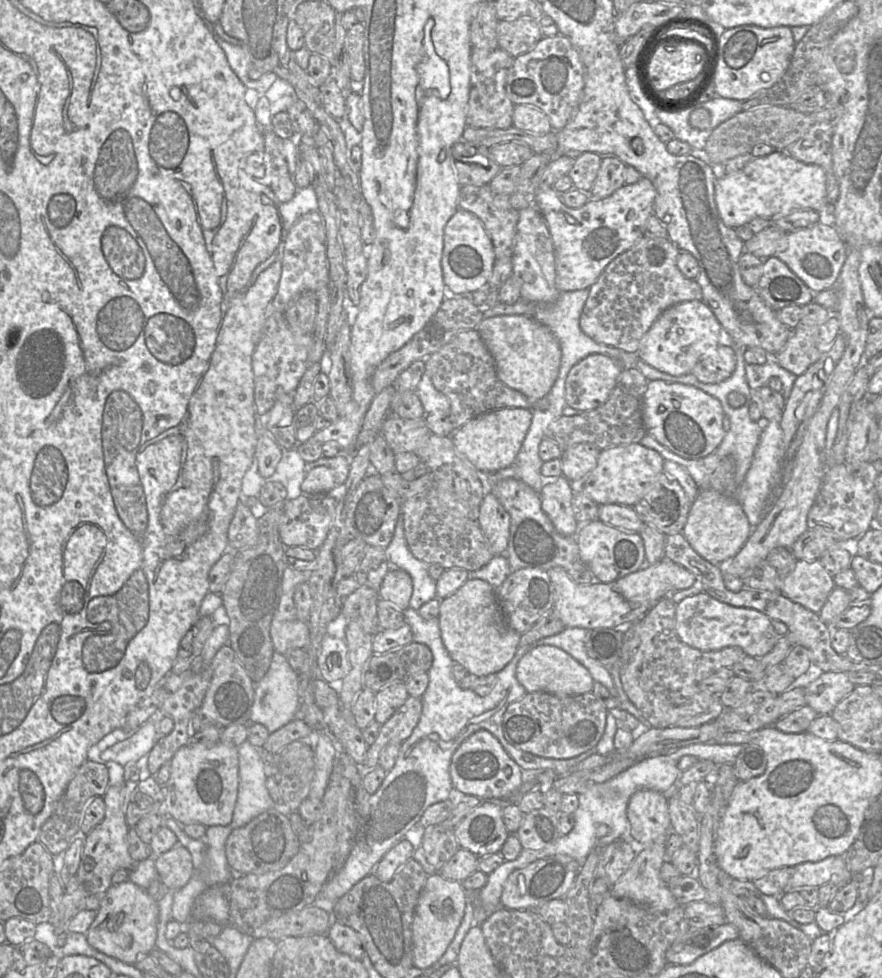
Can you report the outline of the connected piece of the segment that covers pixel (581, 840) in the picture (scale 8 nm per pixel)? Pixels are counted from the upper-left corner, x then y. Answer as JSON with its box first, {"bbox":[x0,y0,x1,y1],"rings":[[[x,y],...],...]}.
{"bbox":[478,744,742,915],"rings":[[[694,744],[679,748],[671,753],[663,755],[651,755],[641,759],[635,765],[617,774],[602,783],[590,783],[578,794],[579,807],[573,813],[575,825],[566,835],[562,835],[555,843],[543,849],[523,849],[520,855],[512,861],[504,861],[498,868],[488,875],[488,882],[478,891],[481,907],[488,915],[491,915],[501,907],[501,895],[507,878],[514,871],[524,868],[536,860],[550,856],[565,854],[574,858],[580,868],[588,854],[594,848],[604,848],[606,845],[617,842],[622,838],[628,838],[630,823],[627,818],[627,806],[633,793],[640,789],[652,789],[668,794],[677,784],[681,771],[677,767],[679,759],[690,755],[703,760],[710,760],[716,765],[732,764],[741,752],[742,744]]]}

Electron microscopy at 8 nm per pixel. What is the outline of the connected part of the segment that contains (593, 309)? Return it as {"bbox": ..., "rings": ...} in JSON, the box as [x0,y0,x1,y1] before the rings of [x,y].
{"bbox":[580,237,703,353],"rings":[[[642,237],[629,250],[613,259],[589,288],[580,317],[581,330],[597,343],[637,353],[642,338],[662,312],[682,302],[703,300],[696,280],[686,278],[678,269],[676,261],[679,253],[680,249],[670,239]]]}

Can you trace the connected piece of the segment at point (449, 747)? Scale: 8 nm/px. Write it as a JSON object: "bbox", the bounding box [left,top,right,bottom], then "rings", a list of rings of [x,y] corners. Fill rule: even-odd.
{"bbox":[322,607,618,902],"rings":[[[410,607],[402,612],[405,623],[412,630],[412,642],[425,644],[433,655],[432,665],[427,671],[429,684],[421,697],[422,714],[412,734],[401,744],[394,767],[387,773],[379,789],[369,796],[362,807],[361,816],[359,816],[359,832],[354,846],[343,867],[329,878],[322,889],[322,897],[330,902],[341,898],[357,882],[372,873],[384,855],[404,839],[406,833],[420,821],[429,806],[454,797],[455,789],[450,775],[452,757],[458,747],[475,732],[479,730],[491,732],[526,774],[538,773],[546,769],[558,774],[570,774],[571,767],[592,755],[615,753],[614,737],[618,727],[614,712],[608,713],[605,731],[598,744],[578,756],[567,759],[546,758],[517,749],[506,740],[503,732],[502,722],[507,707],[527,693],[517,680],[517,665],[527,652],[537,646],[555,646],[568,653],[590,672],[594,682],[604,685],[618,700],[618,692],[609,669],[586,653],[585,643],[591,630],[579,627],[565,628],[555,635],[541,638],[532,644],[518,646],[514,657],[502,670],[486,676],[475,675],[476,678],[471,687],[462,689],[453,675],[455,662],[441,639],[439,619],[426,620],[417,610]],[[479,686],[490,687],[490,693],[480,696],[476,691]]]}

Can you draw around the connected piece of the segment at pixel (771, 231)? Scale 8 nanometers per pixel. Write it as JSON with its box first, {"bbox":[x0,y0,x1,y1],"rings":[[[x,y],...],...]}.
{"bbox":[744,224,788,259],"rings":[[[771,224],[754,234],[750,240],[744,242],[744,252],[752,253],[761,259],[775,256],[777,252],[784,251],[787,248],[788,233]]]}

